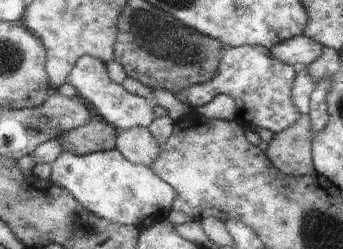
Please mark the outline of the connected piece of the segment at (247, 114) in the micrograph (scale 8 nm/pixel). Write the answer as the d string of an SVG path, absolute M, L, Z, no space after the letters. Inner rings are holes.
M262 46L224 47L221 53L217 74L204 83L195 83L177 92L175 98L192 109L204 106L218 94L230 96L236 103L236 120L252 124L254 128L270 130L274 134L294 126L298 120L298 108L292 104L296 67L275 60L269 50Z

